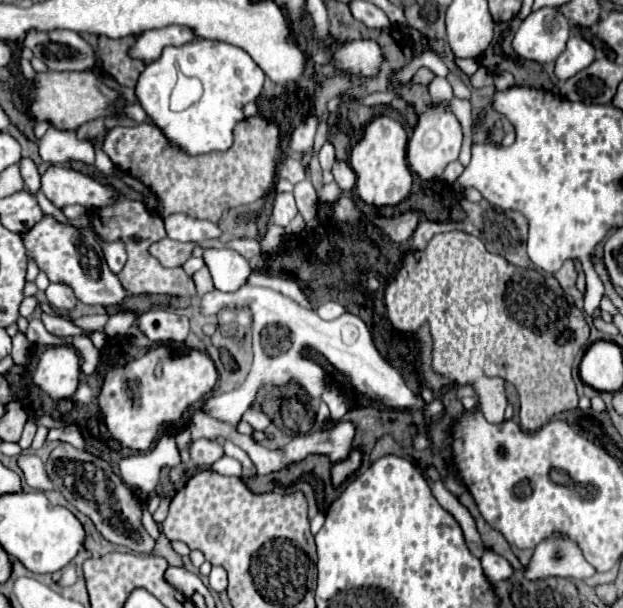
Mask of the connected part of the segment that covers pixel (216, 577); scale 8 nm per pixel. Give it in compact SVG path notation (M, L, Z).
M213 566L209 574L209 586L215 592L223 592L227 588L227 572L221 566Z

